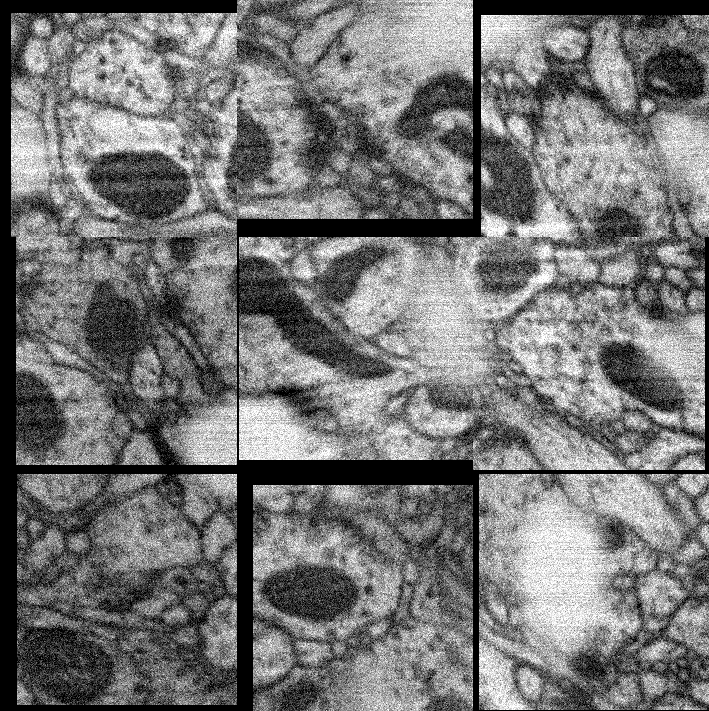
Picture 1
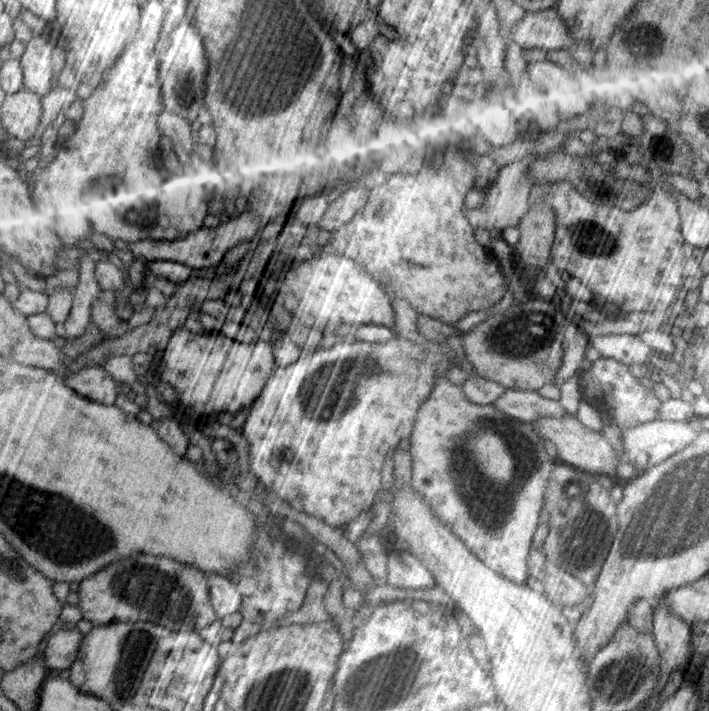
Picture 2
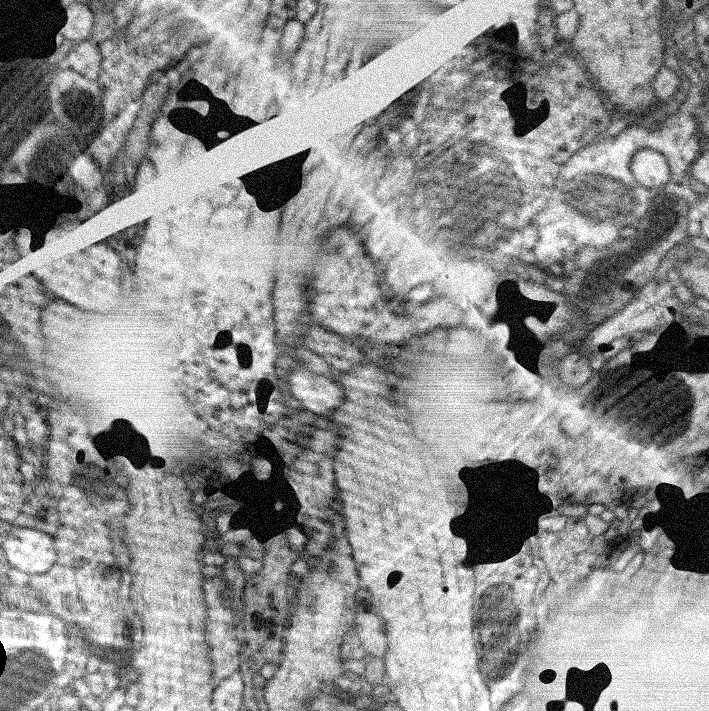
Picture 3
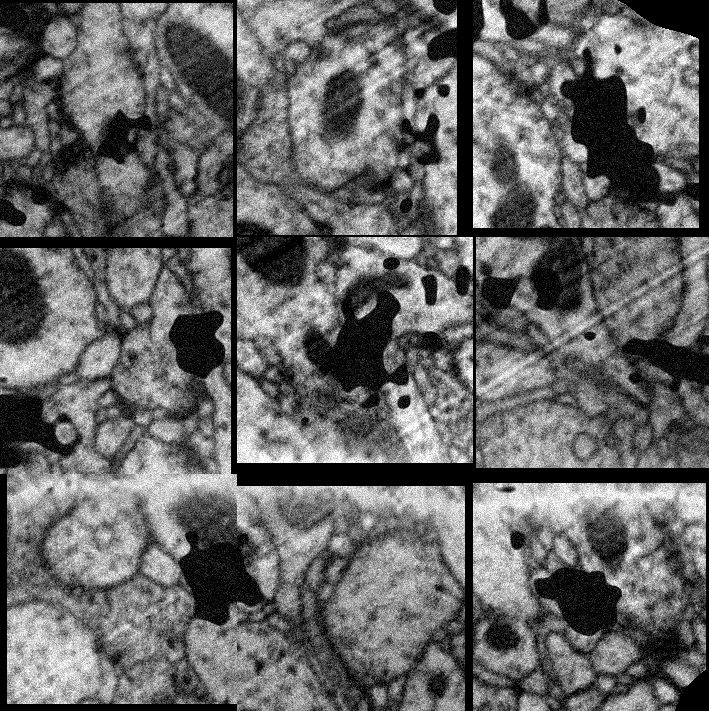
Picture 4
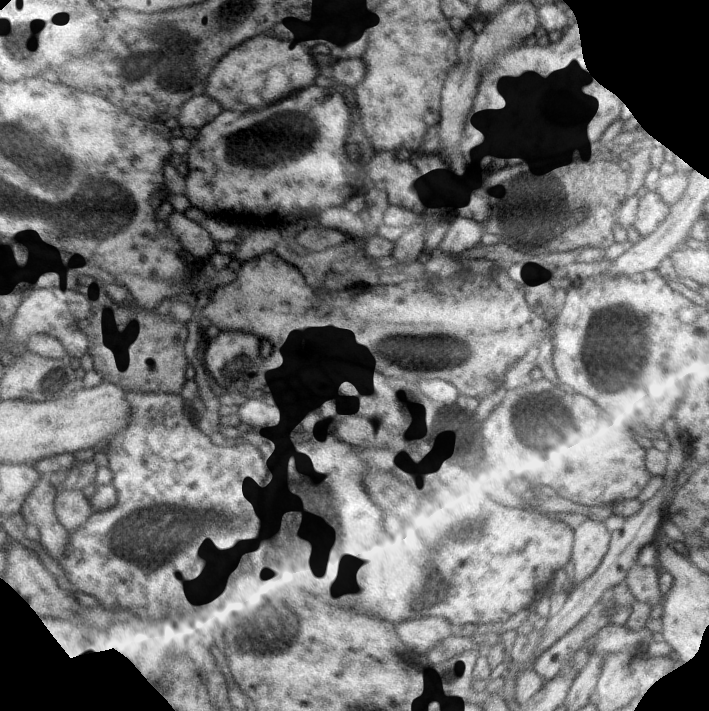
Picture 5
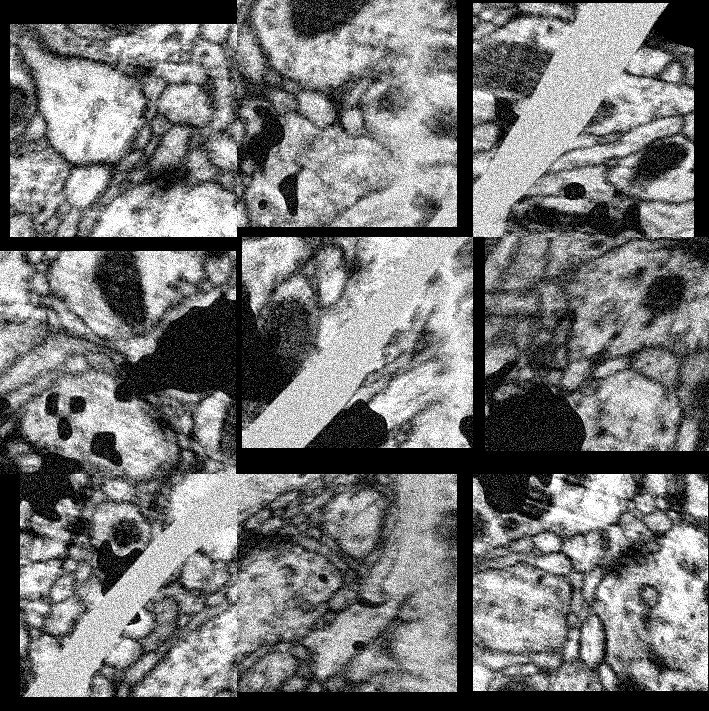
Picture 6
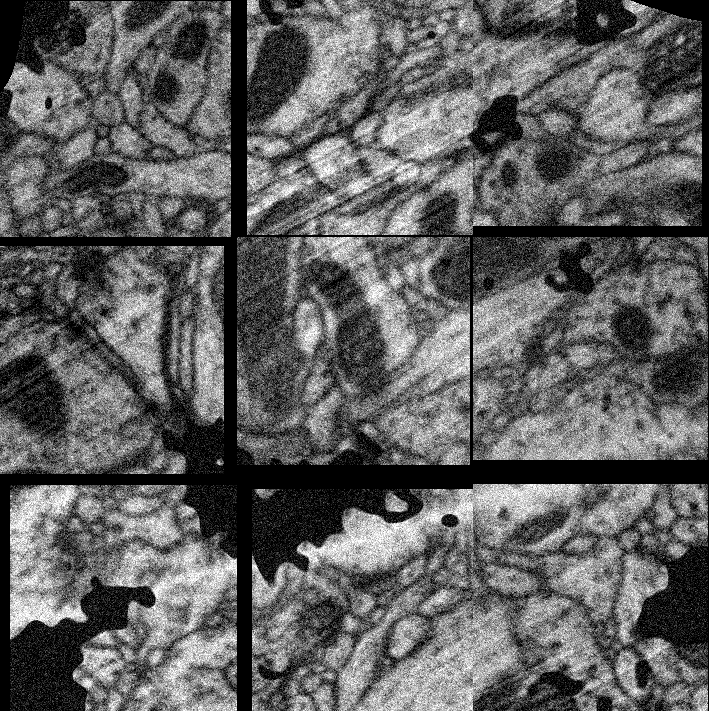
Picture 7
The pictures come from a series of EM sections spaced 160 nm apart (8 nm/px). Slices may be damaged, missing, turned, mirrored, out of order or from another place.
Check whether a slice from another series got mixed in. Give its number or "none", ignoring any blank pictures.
3

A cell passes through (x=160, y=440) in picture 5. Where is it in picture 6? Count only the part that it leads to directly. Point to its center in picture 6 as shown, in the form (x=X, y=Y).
(x=253, y=608)

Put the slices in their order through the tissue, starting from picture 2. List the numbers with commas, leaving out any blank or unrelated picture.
2, 7, 6, 4, 1, 5

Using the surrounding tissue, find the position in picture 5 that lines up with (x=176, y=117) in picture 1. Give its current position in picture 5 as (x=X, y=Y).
(x=667, y=408)

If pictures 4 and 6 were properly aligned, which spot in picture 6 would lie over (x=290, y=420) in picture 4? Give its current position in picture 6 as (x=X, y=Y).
(x=267, y=310)

